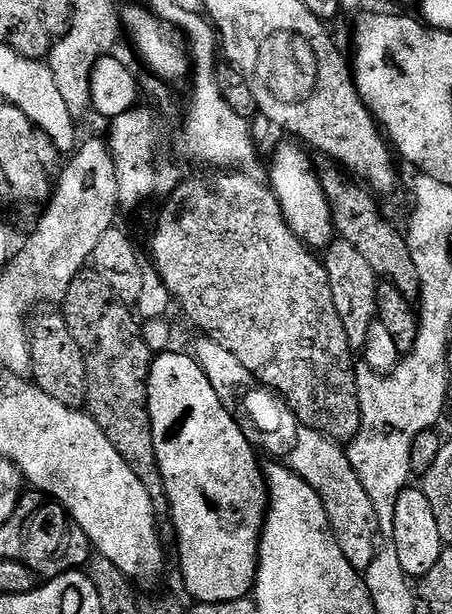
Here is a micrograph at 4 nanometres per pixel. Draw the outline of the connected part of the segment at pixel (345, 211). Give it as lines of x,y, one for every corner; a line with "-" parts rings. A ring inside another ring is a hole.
323,160
323,163
318,163
317,173
321,188
329,200
334,233
338,237
349,240
349,244
353,244
353,248
357,248
357,252
365,256
366,262
373,267
373,272
379,275
382,281
391,282
393,288
401,292
401,296
405,296
413,304
418,303
421,276
417,276
417,264
413,264
413,256
404,231
394,230
390,220
379,211
372,191
367,188
358,190
354,186
356,183
336,163

